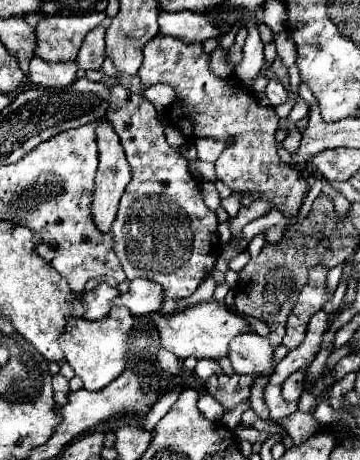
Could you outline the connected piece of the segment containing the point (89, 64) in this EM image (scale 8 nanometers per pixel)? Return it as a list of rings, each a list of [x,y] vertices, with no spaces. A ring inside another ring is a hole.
[[[98,25],[86,35],[82,49],[76,57],[76,63],[82,69],[100,69],[102,61],[104,61],[104,27]]]

